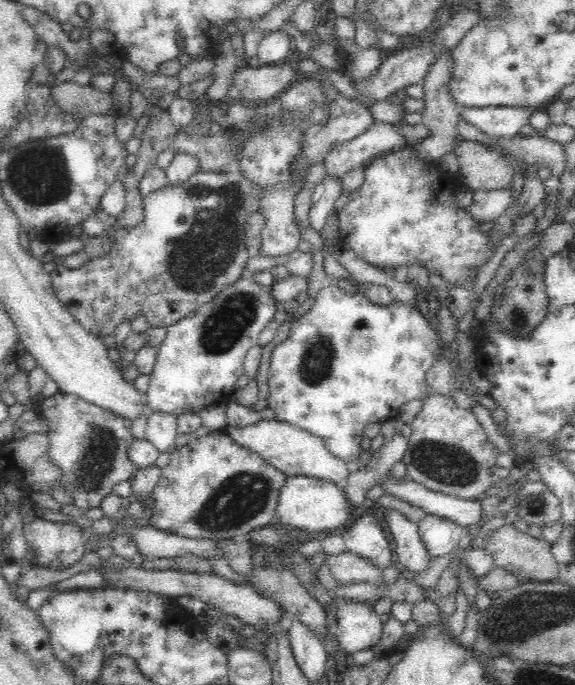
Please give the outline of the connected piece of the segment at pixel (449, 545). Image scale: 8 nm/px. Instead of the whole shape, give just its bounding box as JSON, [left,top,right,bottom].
[418,514,466,558]

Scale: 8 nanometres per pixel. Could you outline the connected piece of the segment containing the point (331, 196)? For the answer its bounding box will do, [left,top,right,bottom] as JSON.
[307,178,342,234]

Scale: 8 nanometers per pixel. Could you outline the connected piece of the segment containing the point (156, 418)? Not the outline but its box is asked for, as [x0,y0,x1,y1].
[144,412,177,452]

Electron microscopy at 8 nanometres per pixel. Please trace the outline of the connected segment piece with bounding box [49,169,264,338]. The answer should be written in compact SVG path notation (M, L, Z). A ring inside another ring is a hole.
M239 169L199 170L181 187L152 192L143 198L144 218L140 224L132 228L115 227L110 252L74 269L58 264L49 274L56 298L90 334L99 338L112 335L118 323L131 322L136 315L142 315L152 327L169 327L247 275L244 271L250 257L246 249L245 219L259 210L262 192L262 187L246 179Z

